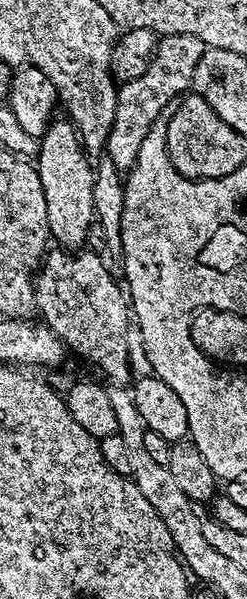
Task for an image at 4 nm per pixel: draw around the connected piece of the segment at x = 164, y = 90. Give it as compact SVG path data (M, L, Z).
M162 37L157 42L146 73L121 86L116 119L104 143L105 152L110 152L109 164L119 171L134 168L148 131L156 119L163 116L191 88L194 68L200 63L207 48L203 41L195 37Z

